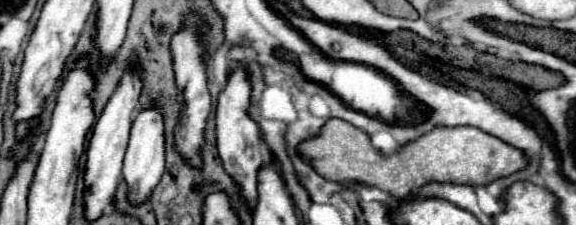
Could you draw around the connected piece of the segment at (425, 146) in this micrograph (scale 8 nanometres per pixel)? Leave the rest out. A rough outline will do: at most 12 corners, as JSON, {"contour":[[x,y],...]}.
{"contour":[[330,118],[298,146],[328,180],[404,202],[430,182],[488,186],[524,150],[472,126],[436,128],[382,156]]}

